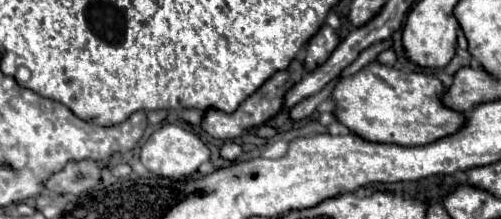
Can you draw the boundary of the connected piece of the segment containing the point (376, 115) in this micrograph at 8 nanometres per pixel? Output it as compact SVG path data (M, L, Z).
M369 62L357 74L339 78L333 86L335 118L353 134L367 142L397 142L401 146L417 146L417 142L433 142L441 134L453 134L461 126L461 114L441 106L443 84L435 76L423 72L405 74L397 68Z

